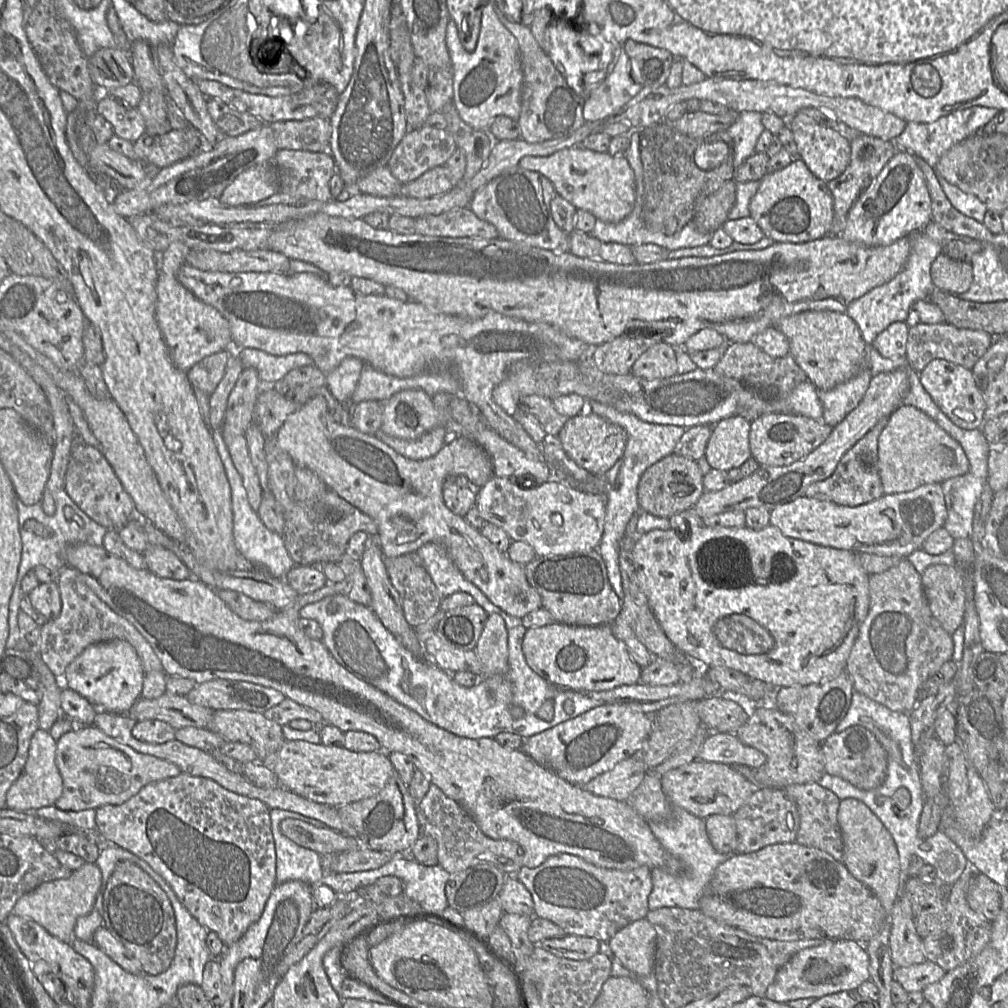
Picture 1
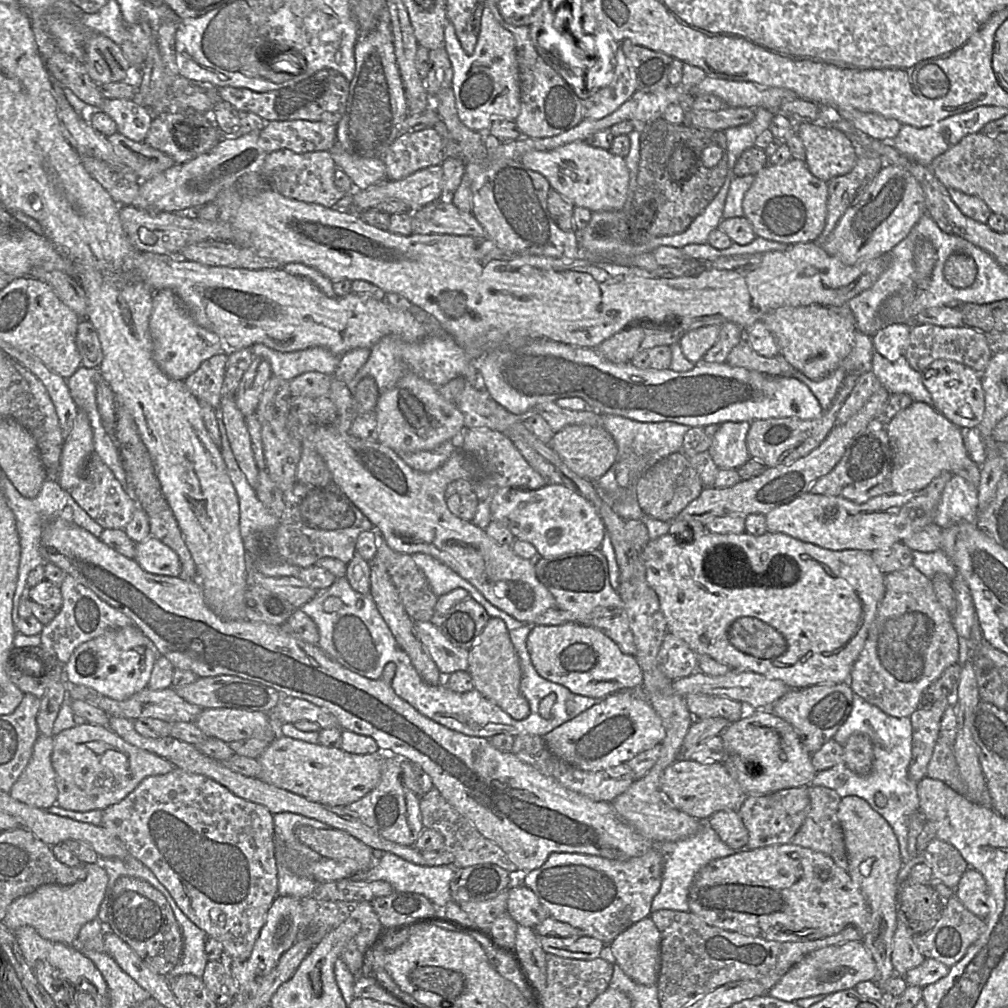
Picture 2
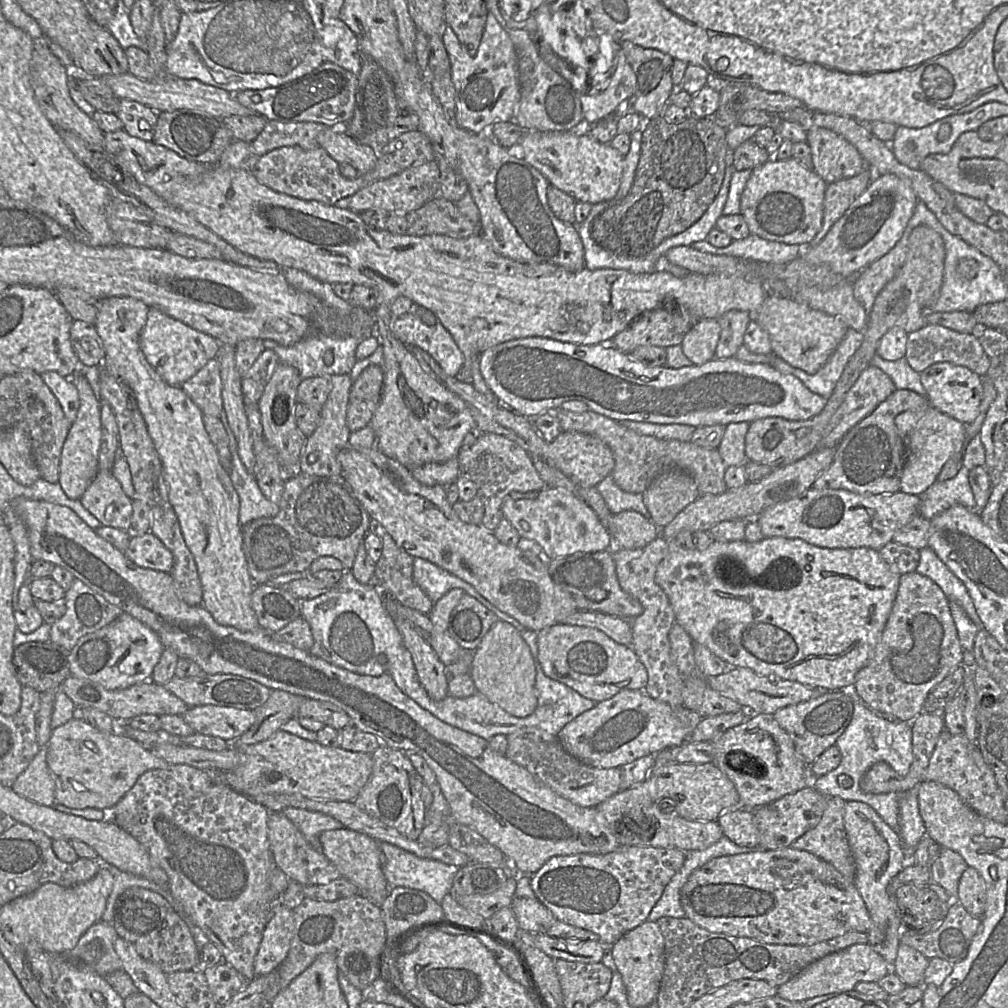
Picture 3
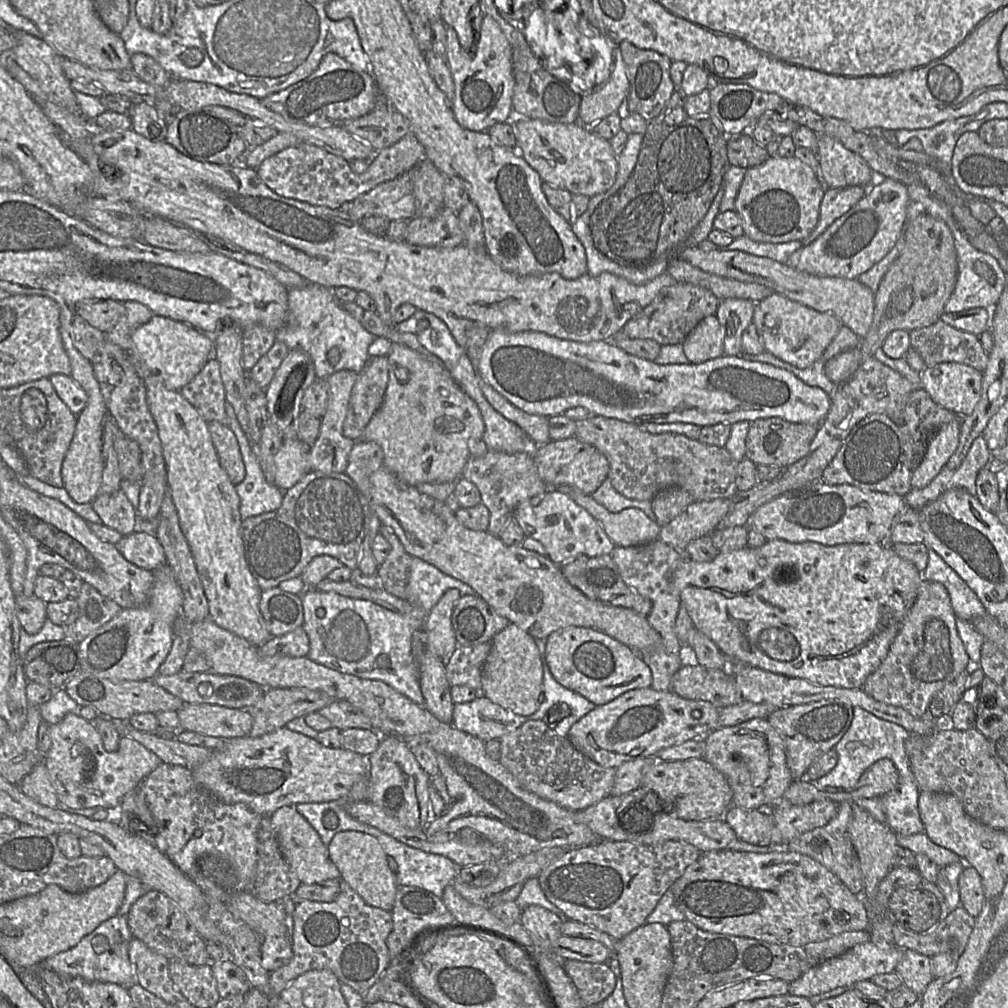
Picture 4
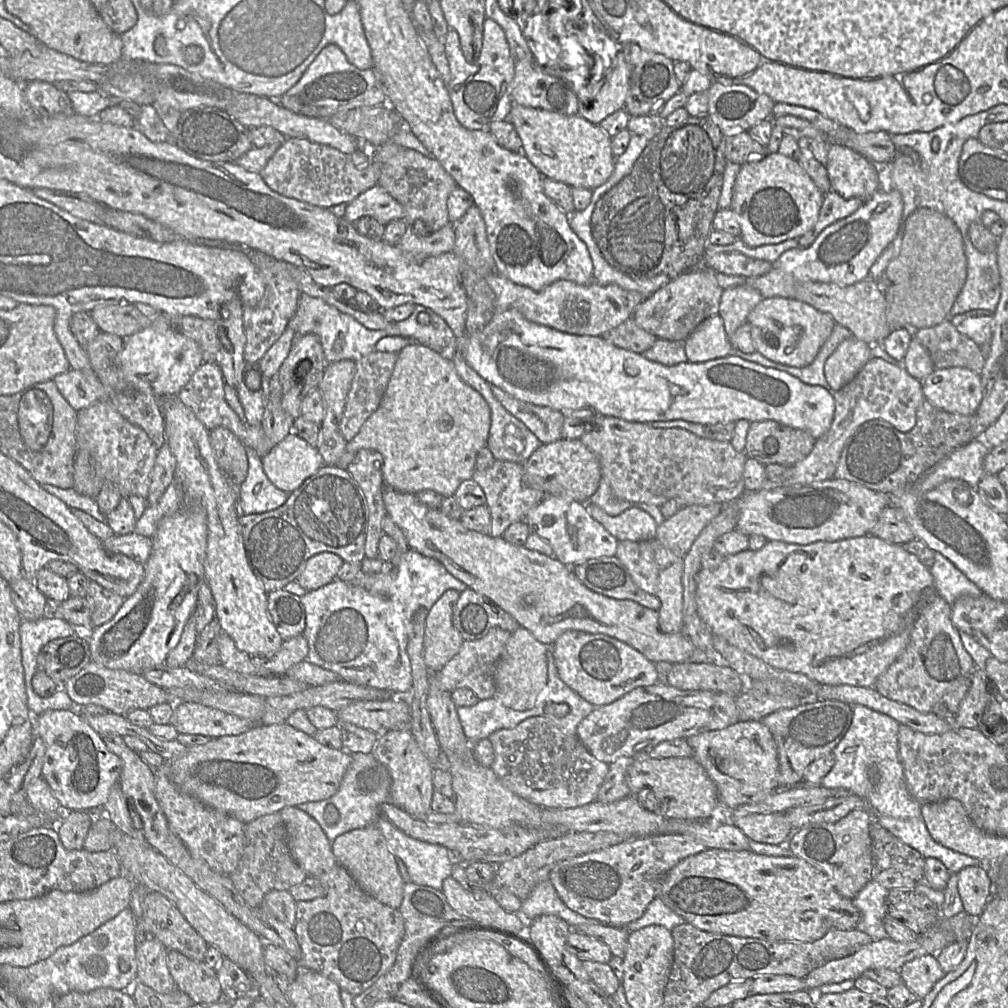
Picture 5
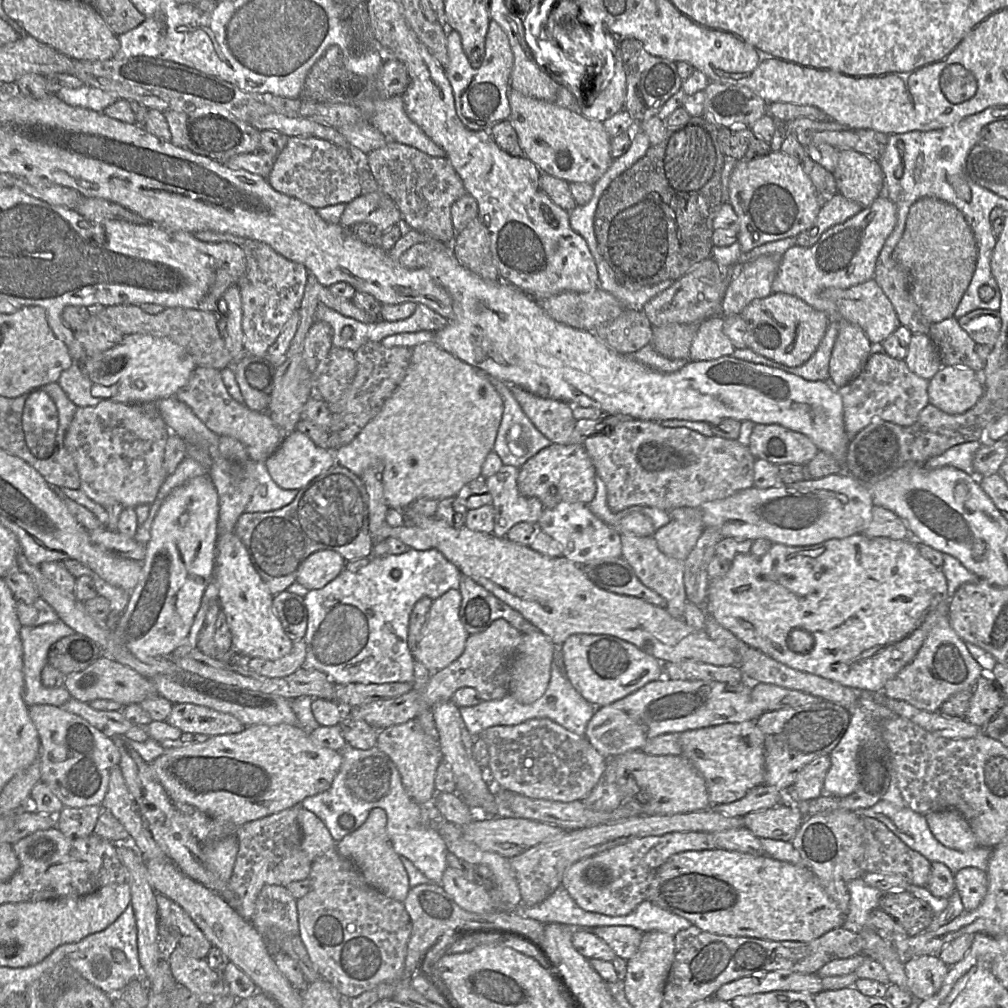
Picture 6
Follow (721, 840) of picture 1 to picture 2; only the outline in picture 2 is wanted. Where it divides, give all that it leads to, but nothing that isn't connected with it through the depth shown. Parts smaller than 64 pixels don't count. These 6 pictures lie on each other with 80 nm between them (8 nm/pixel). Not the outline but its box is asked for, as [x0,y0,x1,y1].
[707,810,749,850]

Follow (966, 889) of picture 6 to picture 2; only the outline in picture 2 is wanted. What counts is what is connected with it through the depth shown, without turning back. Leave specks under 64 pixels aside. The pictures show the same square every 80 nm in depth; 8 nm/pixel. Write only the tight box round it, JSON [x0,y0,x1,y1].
[955,868,990,919]

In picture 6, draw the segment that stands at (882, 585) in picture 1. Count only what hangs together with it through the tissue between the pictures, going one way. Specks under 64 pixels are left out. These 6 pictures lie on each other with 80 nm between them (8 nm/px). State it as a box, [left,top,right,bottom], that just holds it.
[881,617,984,712]

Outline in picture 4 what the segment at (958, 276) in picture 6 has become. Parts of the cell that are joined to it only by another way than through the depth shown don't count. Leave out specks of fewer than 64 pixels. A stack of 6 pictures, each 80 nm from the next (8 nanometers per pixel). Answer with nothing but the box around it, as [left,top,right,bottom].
[859,215,957,360]

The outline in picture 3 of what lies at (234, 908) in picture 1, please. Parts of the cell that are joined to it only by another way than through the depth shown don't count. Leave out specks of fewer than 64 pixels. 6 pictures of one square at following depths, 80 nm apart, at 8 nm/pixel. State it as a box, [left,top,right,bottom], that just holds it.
[107,764,278,980]

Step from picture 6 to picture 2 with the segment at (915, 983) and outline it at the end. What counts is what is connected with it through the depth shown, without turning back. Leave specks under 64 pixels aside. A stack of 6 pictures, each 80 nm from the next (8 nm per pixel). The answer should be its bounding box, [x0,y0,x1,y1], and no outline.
[891,910,926,976]

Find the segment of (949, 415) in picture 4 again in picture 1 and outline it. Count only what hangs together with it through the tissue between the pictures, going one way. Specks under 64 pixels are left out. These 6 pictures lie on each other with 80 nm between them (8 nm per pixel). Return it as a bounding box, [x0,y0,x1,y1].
[805,418,888,507]

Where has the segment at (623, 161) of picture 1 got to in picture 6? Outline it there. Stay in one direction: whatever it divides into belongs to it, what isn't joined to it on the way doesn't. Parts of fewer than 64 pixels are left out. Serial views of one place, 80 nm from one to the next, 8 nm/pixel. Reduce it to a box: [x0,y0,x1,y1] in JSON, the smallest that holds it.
[509,91,613,184]

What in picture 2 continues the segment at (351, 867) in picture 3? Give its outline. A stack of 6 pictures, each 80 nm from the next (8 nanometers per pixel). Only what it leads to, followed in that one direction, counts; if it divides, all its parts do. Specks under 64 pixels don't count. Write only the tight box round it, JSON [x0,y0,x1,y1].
[295,825,373,871]

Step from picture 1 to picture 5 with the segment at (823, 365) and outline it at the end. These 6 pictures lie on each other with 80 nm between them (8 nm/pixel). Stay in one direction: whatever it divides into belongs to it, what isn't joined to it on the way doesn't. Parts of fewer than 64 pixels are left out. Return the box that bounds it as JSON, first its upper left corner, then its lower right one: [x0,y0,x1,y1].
[747,296,836,368]

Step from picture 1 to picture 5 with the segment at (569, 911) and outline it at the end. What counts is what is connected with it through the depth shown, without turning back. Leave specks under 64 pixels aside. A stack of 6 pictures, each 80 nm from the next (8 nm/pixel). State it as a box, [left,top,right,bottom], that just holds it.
[548,833,706,927]

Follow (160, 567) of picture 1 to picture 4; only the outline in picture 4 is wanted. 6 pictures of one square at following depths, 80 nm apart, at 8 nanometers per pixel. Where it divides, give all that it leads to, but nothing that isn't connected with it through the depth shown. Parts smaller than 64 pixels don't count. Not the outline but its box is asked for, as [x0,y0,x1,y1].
[115,531,166,571]

